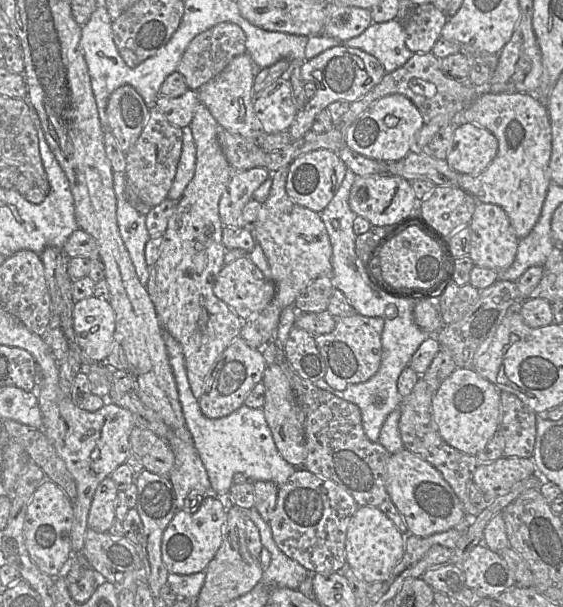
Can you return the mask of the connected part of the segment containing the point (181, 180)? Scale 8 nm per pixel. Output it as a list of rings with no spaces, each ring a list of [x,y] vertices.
[[[190,125],[183,128],[182,131],[182,152],[177,173],[167,197],[174,201],[178,201],[181,198],[187,185],[194,177],[196,169],[196,145]]]

